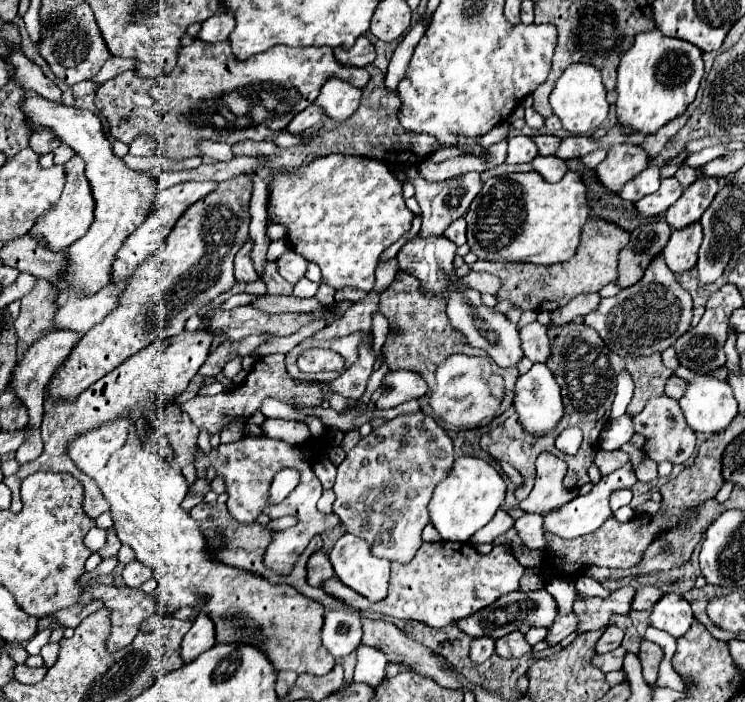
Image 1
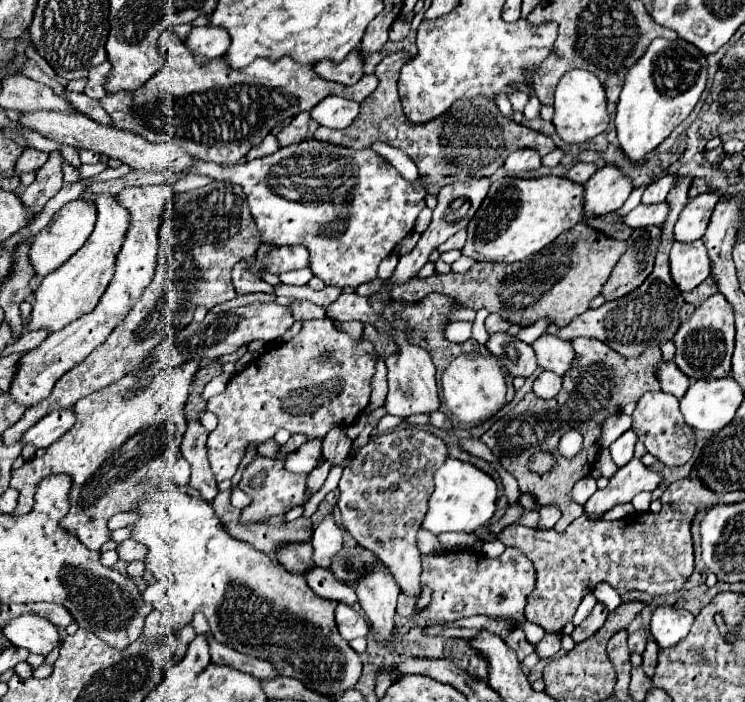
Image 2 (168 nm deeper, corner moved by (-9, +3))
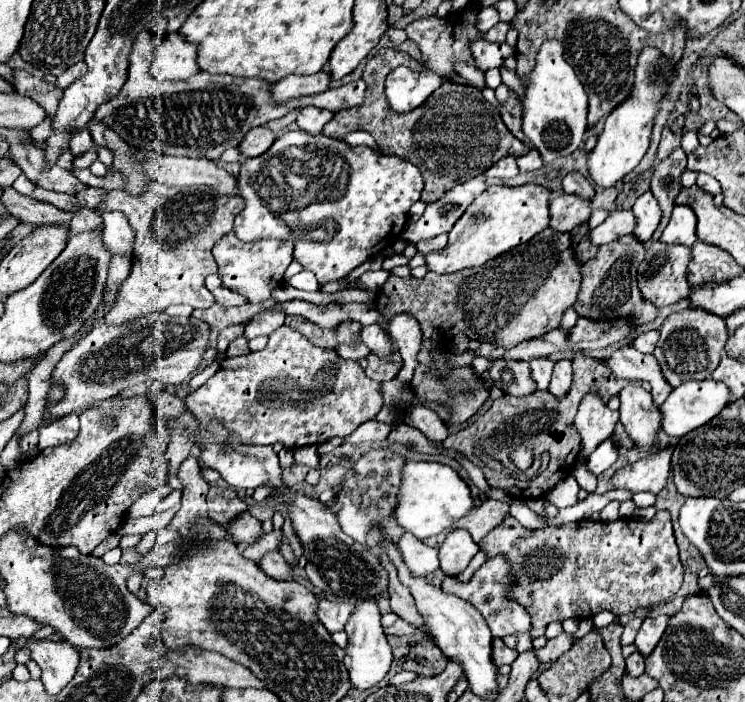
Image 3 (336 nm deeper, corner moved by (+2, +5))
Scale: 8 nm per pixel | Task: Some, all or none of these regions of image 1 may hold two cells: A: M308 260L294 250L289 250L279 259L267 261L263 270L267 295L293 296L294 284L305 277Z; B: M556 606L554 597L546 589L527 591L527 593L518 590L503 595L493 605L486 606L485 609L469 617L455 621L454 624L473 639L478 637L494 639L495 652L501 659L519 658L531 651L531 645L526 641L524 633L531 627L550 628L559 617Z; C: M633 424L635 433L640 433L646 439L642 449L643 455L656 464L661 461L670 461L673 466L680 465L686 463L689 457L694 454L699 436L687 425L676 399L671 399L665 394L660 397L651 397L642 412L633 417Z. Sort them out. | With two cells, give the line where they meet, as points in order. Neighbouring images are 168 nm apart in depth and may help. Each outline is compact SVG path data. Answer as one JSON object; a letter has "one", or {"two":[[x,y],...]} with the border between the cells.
{"A":{"two":[[276,260],[277,272],[293,284]]},"B":{"two":[[523,634],[519,630],[513,630],[495,640]]},"C":"one"}

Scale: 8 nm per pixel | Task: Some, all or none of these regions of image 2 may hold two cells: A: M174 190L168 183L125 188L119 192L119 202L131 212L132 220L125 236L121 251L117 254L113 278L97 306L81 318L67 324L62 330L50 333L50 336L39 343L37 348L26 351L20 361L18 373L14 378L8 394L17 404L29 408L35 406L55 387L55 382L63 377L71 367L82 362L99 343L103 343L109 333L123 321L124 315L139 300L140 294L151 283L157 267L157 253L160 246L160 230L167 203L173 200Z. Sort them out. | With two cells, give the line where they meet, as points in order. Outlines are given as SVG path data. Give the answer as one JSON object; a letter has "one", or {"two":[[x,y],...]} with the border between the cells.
{"A":"one"}

